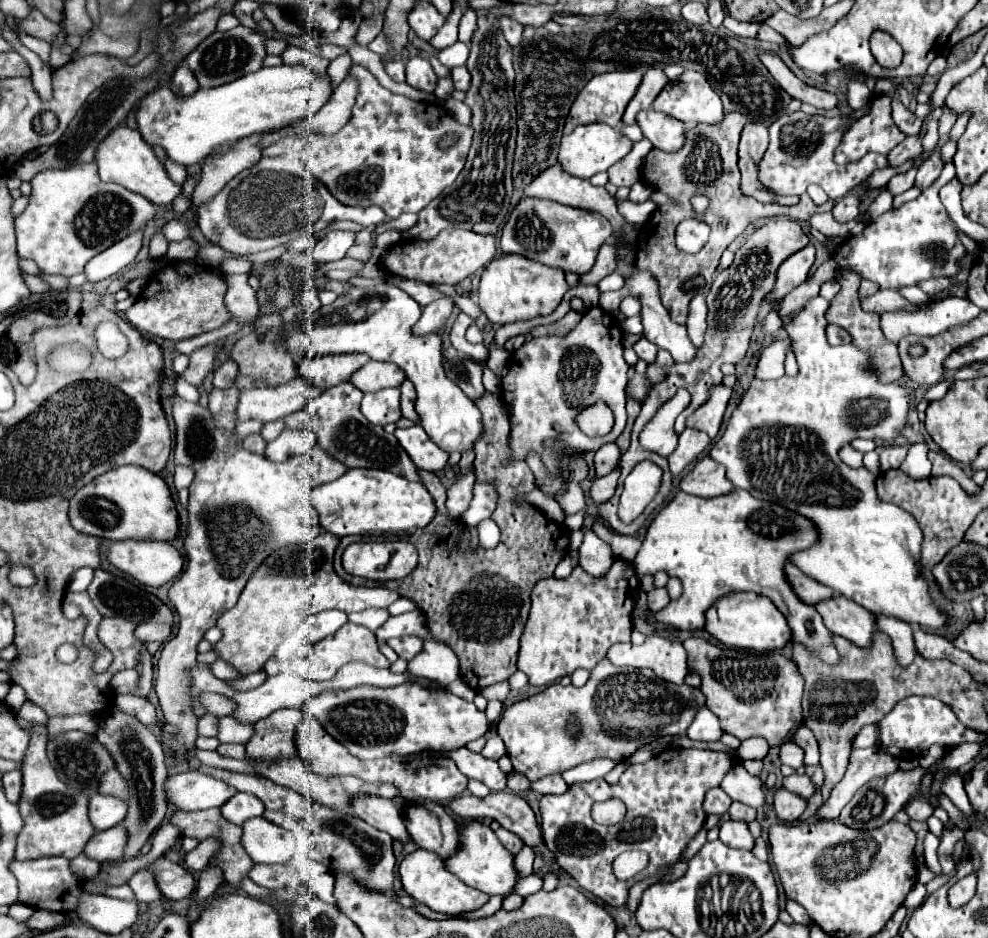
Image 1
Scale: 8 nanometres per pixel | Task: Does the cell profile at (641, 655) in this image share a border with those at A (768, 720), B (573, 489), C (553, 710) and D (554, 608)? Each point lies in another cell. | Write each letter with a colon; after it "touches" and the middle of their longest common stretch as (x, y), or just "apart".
A: touches (686, 654)
B: apart
C: touches (644, 667)
D: touches (613, 645)

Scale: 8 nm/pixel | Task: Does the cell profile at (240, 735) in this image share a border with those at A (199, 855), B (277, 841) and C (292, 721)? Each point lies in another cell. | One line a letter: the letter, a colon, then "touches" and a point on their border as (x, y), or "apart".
A: apart
B: apart
C: touches (253, 735)

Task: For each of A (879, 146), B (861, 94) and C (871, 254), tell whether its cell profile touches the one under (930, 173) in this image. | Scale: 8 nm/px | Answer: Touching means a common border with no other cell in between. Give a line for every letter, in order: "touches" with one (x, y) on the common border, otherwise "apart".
A: apart
B: apart
C: touches (935, 179)

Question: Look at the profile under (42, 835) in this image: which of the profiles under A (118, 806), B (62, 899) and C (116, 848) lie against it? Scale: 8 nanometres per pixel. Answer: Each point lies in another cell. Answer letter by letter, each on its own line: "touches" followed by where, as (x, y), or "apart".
A: touches (88, 815)
B: touches (43, 857)
C: touches (88, 841)

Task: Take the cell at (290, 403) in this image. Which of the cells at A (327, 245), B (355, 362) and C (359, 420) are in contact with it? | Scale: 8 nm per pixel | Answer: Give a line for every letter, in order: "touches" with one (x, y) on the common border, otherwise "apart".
A: apart
B: touches (309, 383)
C: touches (303, 407)

